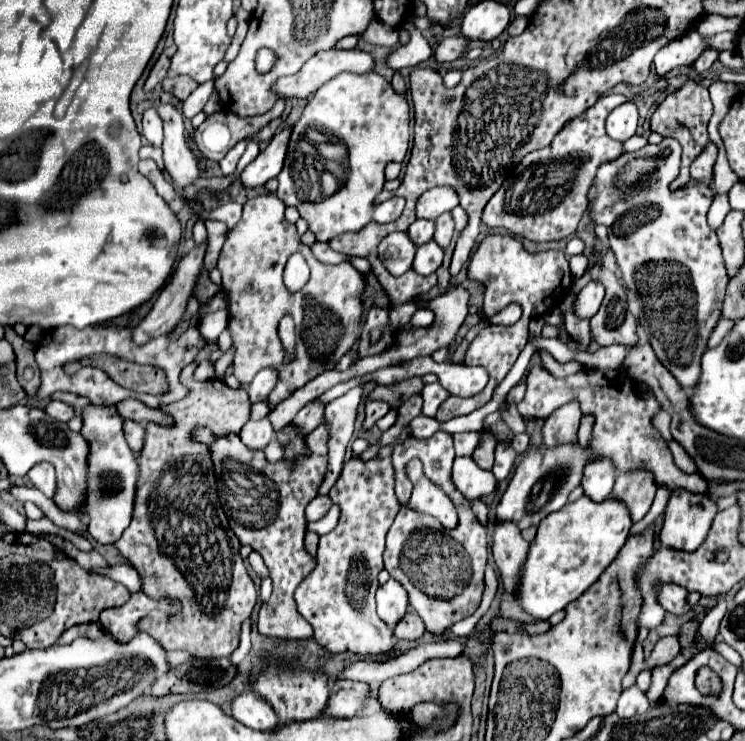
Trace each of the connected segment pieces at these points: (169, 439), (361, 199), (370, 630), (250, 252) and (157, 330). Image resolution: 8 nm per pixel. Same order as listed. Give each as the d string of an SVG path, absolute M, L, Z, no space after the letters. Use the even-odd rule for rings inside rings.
M191 362L189 366L183 368L183 376L181 376L181 382L191 388L191 394L185 400L179 400L169 406L161 406L163 412L175 418L175 426L147 424L147 440L139 456L141 480L137 484L133 520L113 546L143 576L143 592L147 592L151 598L173 596L183 602L183 610L179 616L165 616L163 612L151 612L147 618L139 622L139 628L145 630L149 636L153 636L165 650L187 650L197 658L221 658L221 656L231 656L233 650L239 646L241 624L251 614L257 602L257 590L239 556L241 544L235 532L229 528L227 516L221 508L215 488L215 474L213 474L213 462L209 458L209 448L205 444L193 442L189 434L197 426L209 426L217 436L239 432L251 416L251 402L243 386L229 388L225 382L217 378L211 378L207 382L197 382L193 378L195 368L197 362Z
M373 72L339 74L333 80L329 80L327 84L323 84L323 88L319 88L309 98L301 118L295 122L295 126L291 130L285 164L283 164L281 174L277 176L277 180L279 180L277 196L287 206L295 206L301 210L301 218L305 218L309 222L309 230L315 234L315 238L319 242L329 242L331 238L335 238L343 232L359 232L359 228L365 228L371 222L393 222L399 218L399 214L405 206L405 202L403 204L400 202L402 197L394 196L381 204L373 204L373 202L375 202L375 196L383 190L385 166L389 162L403 162L403 158L407 154L411 133L409 111L407 98L403 94L397 94L391 88L391 82L387 82L383 76L373 74ZM329 134L339 138L347 148L347 166L337 164L337 170L335 170L335 162L327 162L319 154L319 146L329 144ZM319 160L323 162L325 170L313 170L321 164Z
M407 426L395 442L383 446L375 458L349 458L343 464L339 480L329 490L331 502L339 504L341 508L339 524L335 530L319 538L317 566L315 570L311 570L309 576L303 578L303 582L295 590L295 602L301 616L305 616L305 620L309 620L309 624L313 626L315 640L331 654L353 650L361 656L377 656L389 654L393 650L393 630L377 616L373 596L379 588L377 576L383 570L385 536L393 524L395 514L399 512L391 452L409 436L411 426ZM355 562L363 564L363 580L357 590L349 586L349 574Z
M275 194L247 200L239 224L227 232L217 264L229 304L229 332L235 348L233 375L246 384L259 370L275 368L277 384L269 396L271 406L329 370L327 364L337 364L361 332L361 272L347 262L327 266L315 260L311 250L301 244L295 224L289 224L283 218L283 210L285 204ZM293 252L301 252L311 268L311 278L305 290L295 294L283 284L283 270ZM283 314L291 314L297 328L297 358L289 366L283 364L285 354L277 336L277 326Z
M201 244L201 246L193 248L193 250L177 264L177 268L175 268L171 280L169 280L169 282L165 284L165 288L160 291L155 306L153 306L151 312L141 320L141 324L137 324L137 328L133 330L133 340L135 340L137 344L143 344L143 342L147 342L149 338L155 338L155 336L165 334L167 330L171 330L171 328L181 320L181 316L183 316L183 312L185 312L185 306L187 306L187 300L189 300L189 296L193 294L193 286L195 286L195 282L197 282L197 276L199 276L201 268L203 268L205 246L207 246L207 244Z

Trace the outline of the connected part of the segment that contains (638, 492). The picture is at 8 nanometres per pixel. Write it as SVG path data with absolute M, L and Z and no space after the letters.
M631 472L619 474L615 480L613 496L619 496L631 512L631 520L639 522L651 508L655 498L655 480L649 472Z

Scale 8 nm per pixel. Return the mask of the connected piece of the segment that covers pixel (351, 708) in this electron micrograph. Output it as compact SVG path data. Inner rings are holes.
M335 680L331 686L331 696L323 712L335 718L355 716L357 710L363 708L363 700L367 696L371 696L367 684L353 682L353 680Z

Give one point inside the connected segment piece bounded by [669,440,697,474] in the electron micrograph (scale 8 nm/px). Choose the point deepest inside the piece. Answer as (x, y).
(682, 460)

